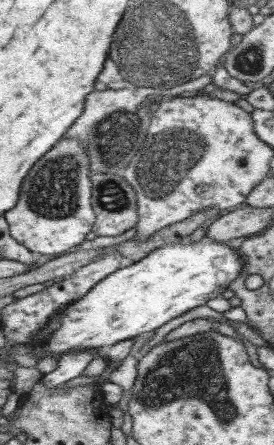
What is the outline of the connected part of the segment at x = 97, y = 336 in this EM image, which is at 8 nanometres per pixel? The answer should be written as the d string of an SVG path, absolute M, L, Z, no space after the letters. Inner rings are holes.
M205 235L200 241L185 240L182 243L163 245L130 266L119 268L106 276L81 300L71 303L66 310L57 315L53 333L41 346L41 354L67 354L97 348L105 351L113 344L128 338L136 338L147 332L156 331L174 318L189 312L208 300L219 297L227 290L227 285L235 280L245 268L246 259L237 249L238 243L219 242Z

